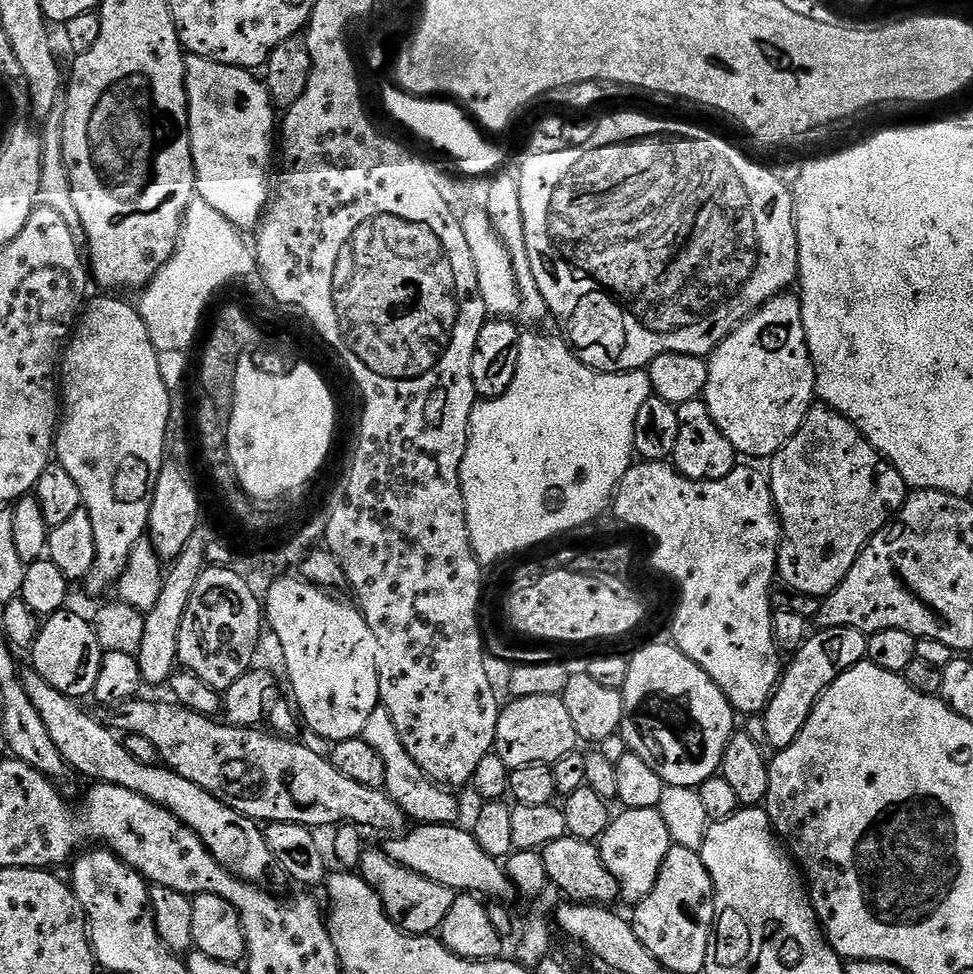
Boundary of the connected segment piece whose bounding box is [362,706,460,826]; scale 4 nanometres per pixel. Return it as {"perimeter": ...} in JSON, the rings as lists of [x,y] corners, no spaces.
{"perimeter":[[[379,707],[370,714],[366,721],[362,737],[374,750],[378,750],[378,758],[382,758],[382,766],[386,766],[386,782],[383,789],[408,816],[409,821],[420,826],[452,826],[457,823],[460,816],[460,804],[455,800],[453,793],[447,787],[441,786],[406,754],[406,746],[402,746],[402,738],[398,738],[398,729],[394,726],[394,718],[390,718],[390,710]]]}

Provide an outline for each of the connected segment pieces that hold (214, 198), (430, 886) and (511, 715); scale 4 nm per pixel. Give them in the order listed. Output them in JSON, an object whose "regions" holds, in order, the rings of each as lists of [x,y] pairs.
{"regions":[[[[191,54],[184,58],[184,85],[188,95],[188,133],[196,171],[199,199],[210,202],[222,218],[241,230],[255,229],[270,199],[268,167],[274,164],[274,133],[278,112],[265,85],[247,68],[235,68]]],[[[365,847],[361,854],[358,875],[373,888],[384,907],[384,913],[404,932],[412,936],[431,936],[440,923],[450,914],[450,906],[456,901],[457,893],[446,884],[439,884],[422,874],[403,868],[392,859],[387,851]]],[[[531,696],[508,703],[500,710],[494,751],[502,762],[506,762],[509,770],[531,764],[553,765],[558,758],[562,758],[562,754],[577,751],[578,737],[574,722],[570,722],[570,714],[561,697]]]]}

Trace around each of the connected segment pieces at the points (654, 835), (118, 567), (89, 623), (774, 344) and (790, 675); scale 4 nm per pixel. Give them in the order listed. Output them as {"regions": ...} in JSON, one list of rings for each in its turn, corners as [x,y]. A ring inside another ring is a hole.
{"regions":[[[[624,808],[621,813],[621,816],[613,815],[609,819],[608,829],[598,843],[602,862],[606,862],[606,870],[610,870],[616,879],[619,899],[629,900],[629,905],[635,906],[650,894],[650,890],[654,890],[662,862],[674,845],[670,830],[666,830],[666,822],[662,822],[659,808]]],[[[100,294],[93,295],[87,301],[86,307],[62,352],[62,363],[58,368],[58,376],[62,381],[62,415],[58,420],[56,429],[56,439],[54,441],[54,456],[59,464],[66,466],[66,471],[70,473],[70,478],[78,482],[78,490],[82,490],[84,499],[83,507],[90,514],[90,523],[94,526],[94,566],[90,566],[88,576],[82,581],[82,587],[92,596],[100,596],[107,588],[115,589],[120,583],[120,575],[124,572],[126,562],[134,550],[134,546],[145,539],[148,530],[148,519],[150,518],[150,506],[152,505],[152,495],[154,486],[158,482],[158,474],[164,469],[166,463],[166,451],[164,439],[166,438],[166,422],[170,415],[171,394],[166,382],[163,381],[159,370],[159,352],[152,344],[150,334],[146,330],[146,322],[140,317],[139,307],[127,304],[124,300],[115,300],[115,295]]],[[[68,611],[55,612],[39,625],[36,641],[30,649],[30,664],[43,680],[54,686],[54,690],[70,698],[91,697],[96,690],[98,670],[105,651],[100,647],[93,621]]],[[[791,291],[770,298],[742,321],[707,357],[707,362],[704,405],[741,457],[775,456],[794,438],[817,399],[816,367],[808,353],[802,306],[799,295]]],[[[820,628],[813,631],[804,645],[787,661],[776,692],[762,713],[767,745],[779,750],[790,746],[798,738],[802,726],[810,718],[820,695],[846,670],[861,663],[868,655],[868,636],[853,628]]]]}

